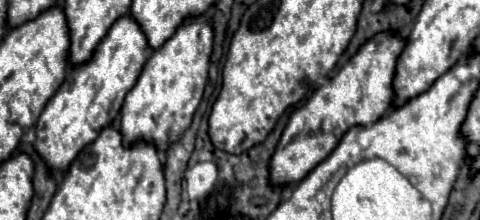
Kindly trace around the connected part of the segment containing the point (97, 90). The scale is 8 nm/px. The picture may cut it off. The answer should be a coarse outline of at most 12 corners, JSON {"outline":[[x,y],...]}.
{"outline":[[122,16],[70,70],[34,150],[66,172],[120,116],[150,48]]}

